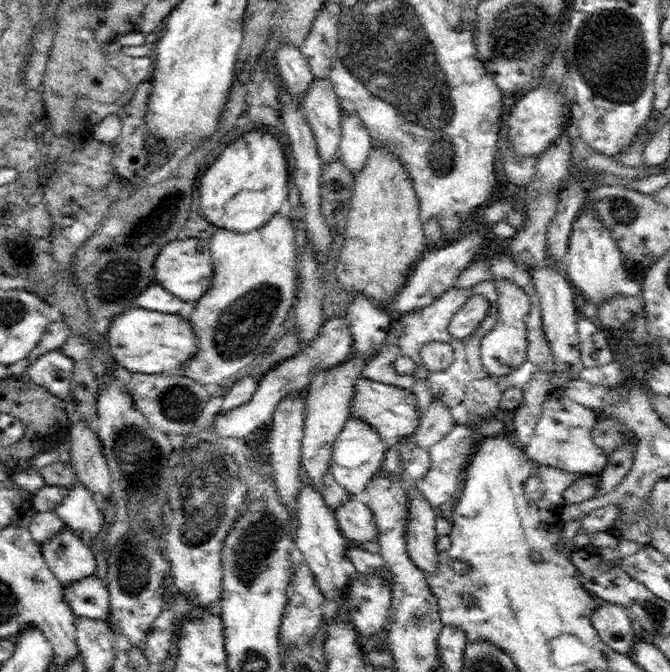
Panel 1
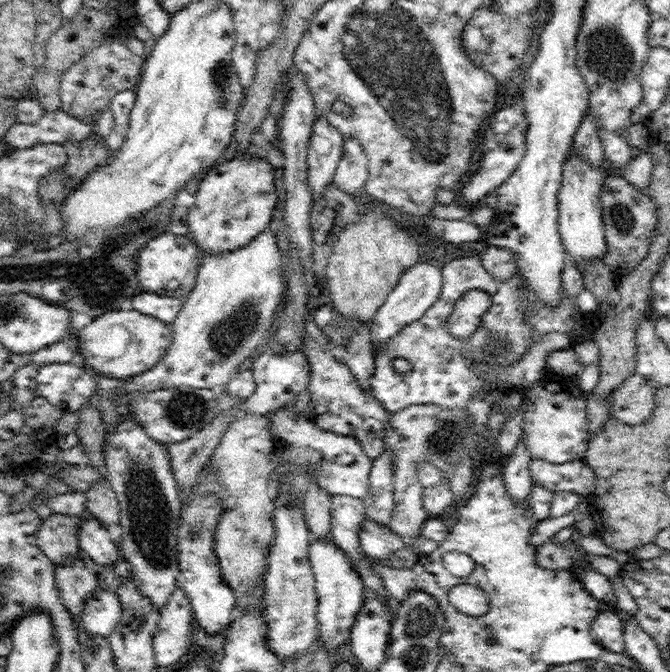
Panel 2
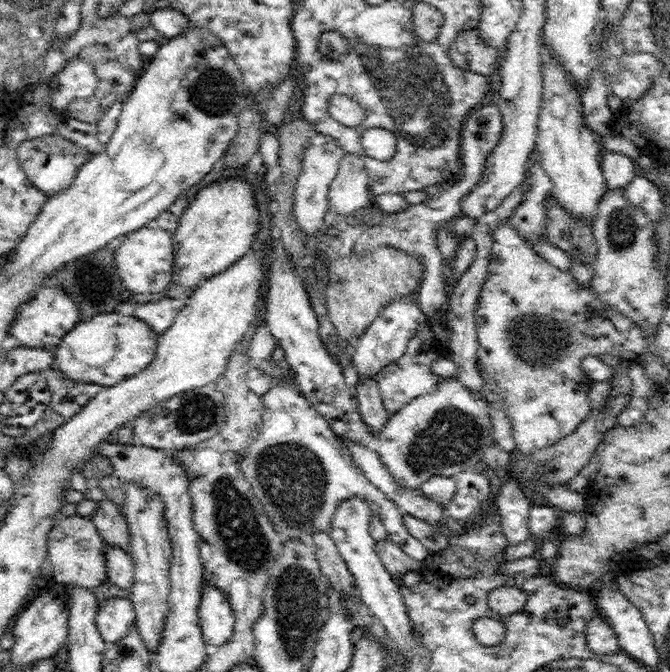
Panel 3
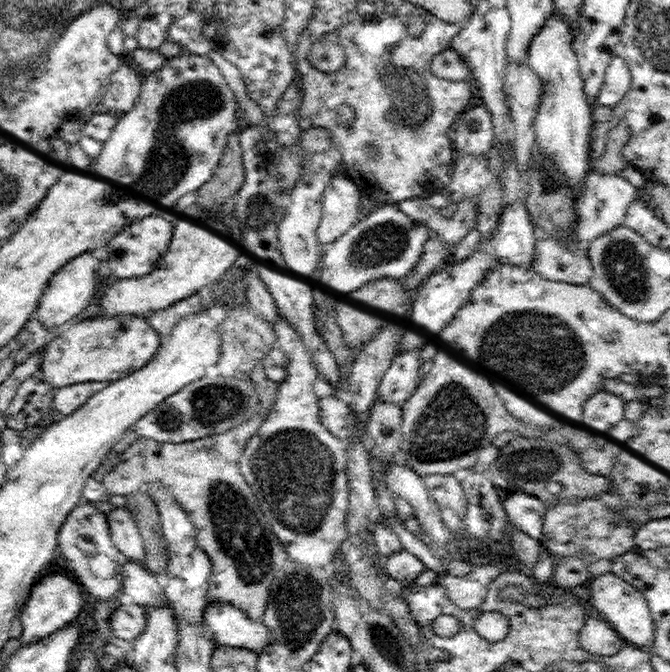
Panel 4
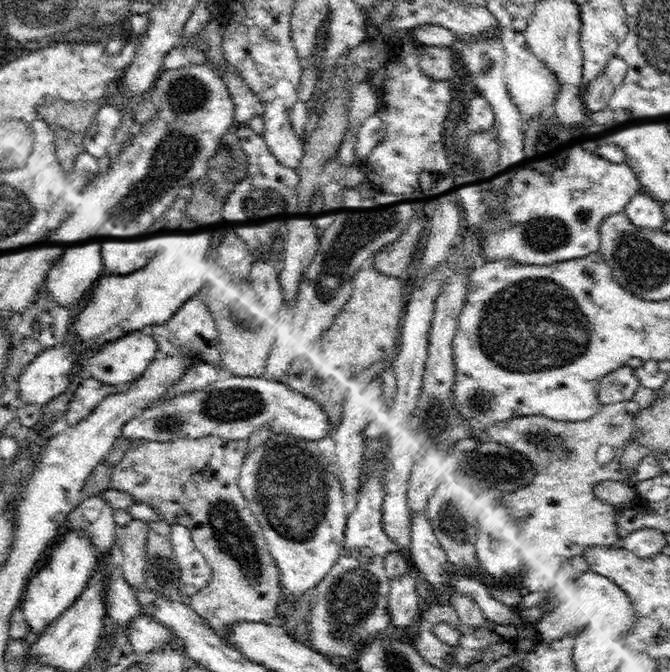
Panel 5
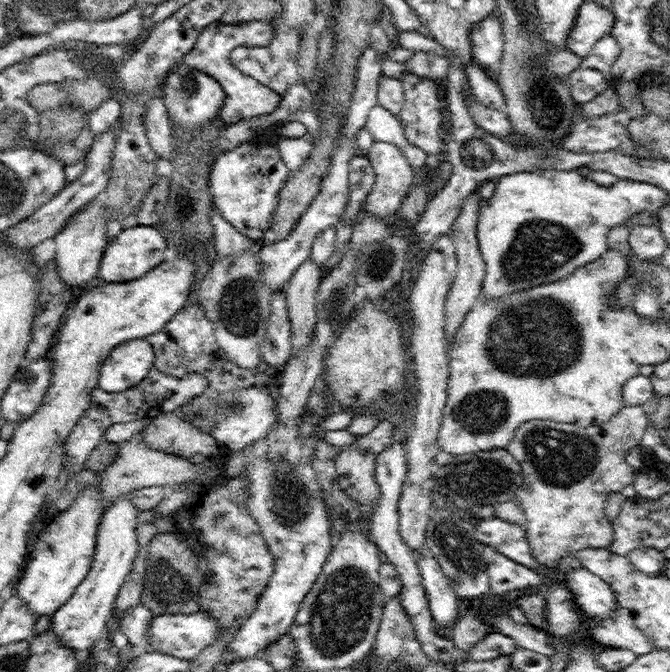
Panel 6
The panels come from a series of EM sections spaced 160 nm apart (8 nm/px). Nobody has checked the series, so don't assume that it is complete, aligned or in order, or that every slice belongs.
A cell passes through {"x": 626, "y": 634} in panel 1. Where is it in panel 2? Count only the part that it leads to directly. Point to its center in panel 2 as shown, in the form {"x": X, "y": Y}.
{"x": 607, "y": 629}

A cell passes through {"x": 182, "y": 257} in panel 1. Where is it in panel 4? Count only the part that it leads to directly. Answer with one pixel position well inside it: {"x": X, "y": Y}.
{"x": 134, "y": 252}

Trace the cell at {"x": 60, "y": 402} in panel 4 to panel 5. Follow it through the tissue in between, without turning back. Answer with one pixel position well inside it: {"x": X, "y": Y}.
{"x": 91, "y": 391}

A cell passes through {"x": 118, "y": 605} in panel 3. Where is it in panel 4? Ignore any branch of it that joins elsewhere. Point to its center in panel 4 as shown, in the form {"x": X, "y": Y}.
{"x": 127, "y": 623}

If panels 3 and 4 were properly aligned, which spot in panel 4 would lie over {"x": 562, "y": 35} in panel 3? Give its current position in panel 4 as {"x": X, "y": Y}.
{"x": 559, "y": 41}

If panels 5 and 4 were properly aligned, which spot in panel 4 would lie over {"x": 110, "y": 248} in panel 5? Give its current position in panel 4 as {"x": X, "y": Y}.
{"x": 114, "y": 248}

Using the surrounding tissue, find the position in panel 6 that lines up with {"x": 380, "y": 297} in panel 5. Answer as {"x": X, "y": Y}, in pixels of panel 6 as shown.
{"x": 386, "y": 310}

